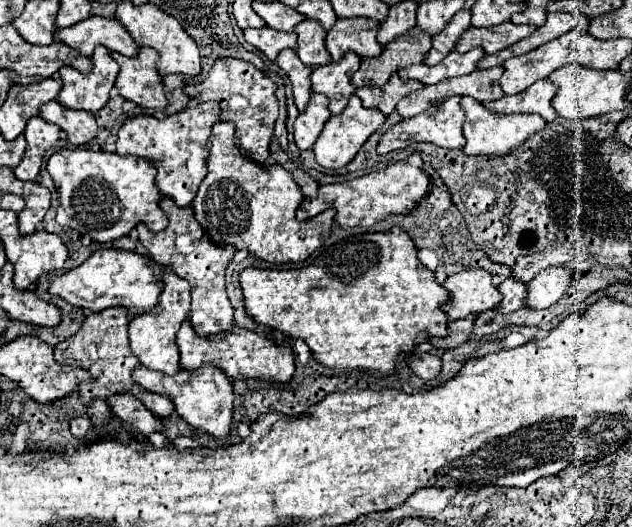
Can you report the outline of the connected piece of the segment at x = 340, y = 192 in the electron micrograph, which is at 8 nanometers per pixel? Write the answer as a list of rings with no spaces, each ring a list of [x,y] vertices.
[[[414,153],[404,161],[392,163],[386,169],[368,173],[364,177],[356,177],[352,181],[326,185],[326,187],[322,185],[316,199],[306,199],[306,197],[302,199],[302,203],[296,211],[296,219],[304,221],[308,217],[322,213],[326,193],[330,193],[330,195],[326,195],[326,201],[328,201],[328,207],[336,209],[340,227],[372,227],[376,221],[382,221],[386,215],[410,213],[414,209],[414,205],[418,205],[416,201],[422,201],[422,197],[426,197],[426,193],[430,189],[430,177],[426,175],[426,171],[420,165],[424,165],[424,163],[422,163],[420,155]]]

